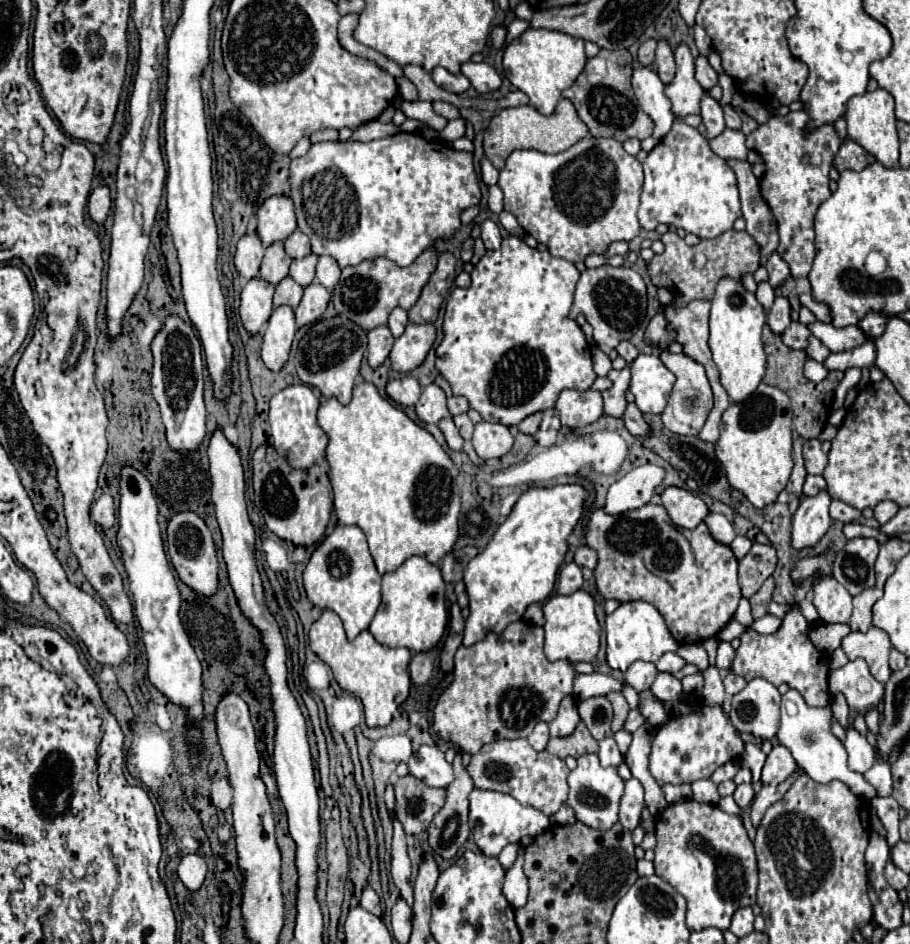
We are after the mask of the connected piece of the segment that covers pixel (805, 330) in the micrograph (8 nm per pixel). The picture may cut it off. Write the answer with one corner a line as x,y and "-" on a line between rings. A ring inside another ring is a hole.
791,321
791,325
783,331
783,343
789,345
791,349
805,349
807,347
807,337
809,337
809,327
799,323
799,321

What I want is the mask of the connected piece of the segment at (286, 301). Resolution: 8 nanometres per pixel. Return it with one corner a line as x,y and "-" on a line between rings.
285,277
277,287
275,287
275,297
273,297
273,307
289,305
291,309
297,309
299,301
303,297
303,287
297,285
291,277

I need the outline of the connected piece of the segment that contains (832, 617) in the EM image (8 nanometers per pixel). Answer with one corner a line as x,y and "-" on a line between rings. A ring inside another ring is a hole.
819,575
813,583
813,605
821,621
847,623
851,615
851,595
831,575

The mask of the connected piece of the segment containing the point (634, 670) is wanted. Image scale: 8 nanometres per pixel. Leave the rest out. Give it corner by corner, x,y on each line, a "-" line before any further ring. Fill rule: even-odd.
635,661
635,663
629,665
629,669
625,671
625,683
631,685
635,691
645,691
645,689
651,687
655,675
657,675
657,669
655,669
653,663

